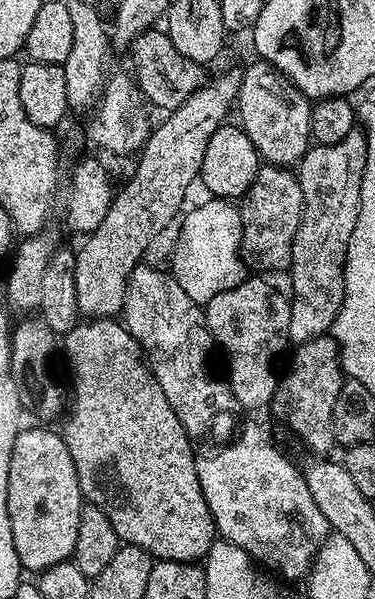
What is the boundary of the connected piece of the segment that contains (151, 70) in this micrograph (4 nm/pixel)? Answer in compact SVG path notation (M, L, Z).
M149 30L136 39L130 49L132 64L136 67L134 80L140 89L140 95L149 105L163 110L182 106L192 94L206 82L205 65L196 64L186 54L178 54L174 42L170 42L167 31Z

